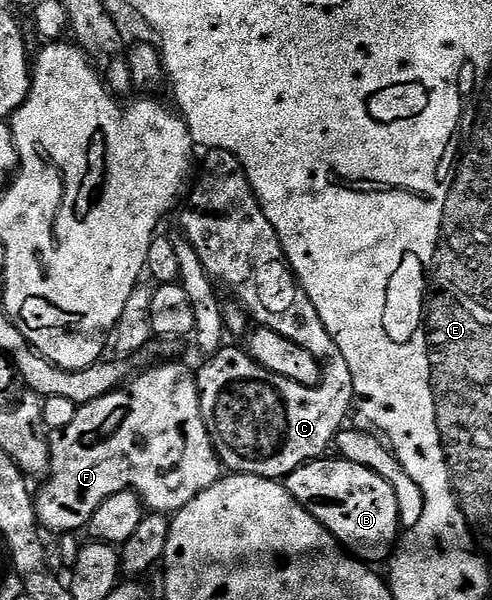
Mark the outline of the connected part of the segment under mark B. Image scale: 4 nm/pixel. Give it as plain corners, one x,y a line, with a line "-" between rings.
341,457
330,458
314,459
310,463
305,463
300,469
296,469
291,475
286,476
284,480
286,488
305,511
312,513
312,517
316,517
316,521
323,523
339,544
353,552
359,560
370,565
375,565
374,563
380,562
381,559
389,560
400,539
398,521
400,504
398,504
397,495
399,492
392,485
388,485
384,477
380,477
364,465
356,465

